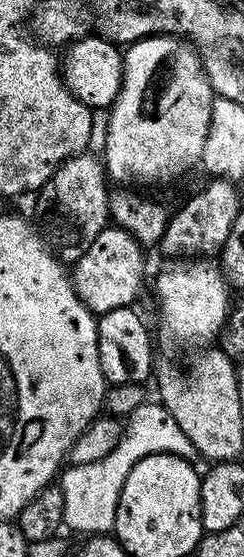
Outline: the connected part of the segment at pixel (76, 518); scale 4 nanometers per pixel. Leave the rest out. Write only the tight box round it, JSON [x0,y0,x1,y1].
[60,451,131,536]

